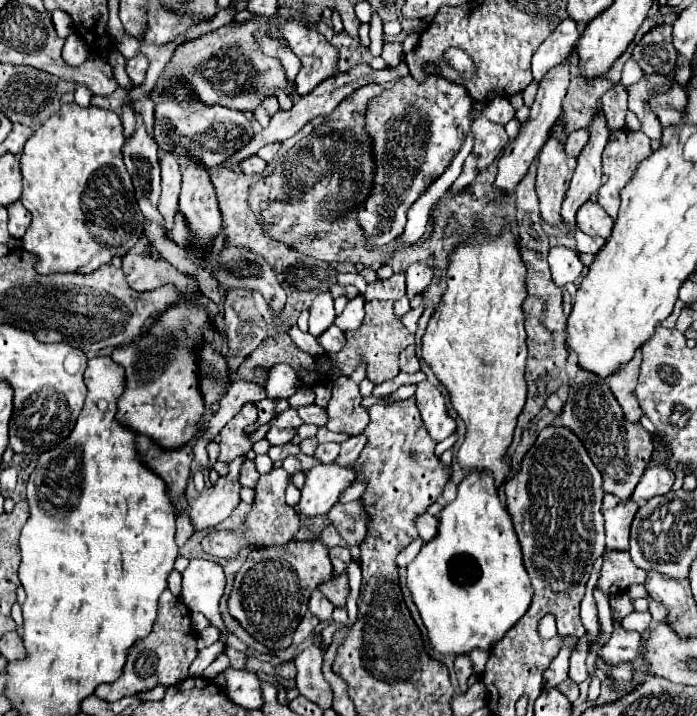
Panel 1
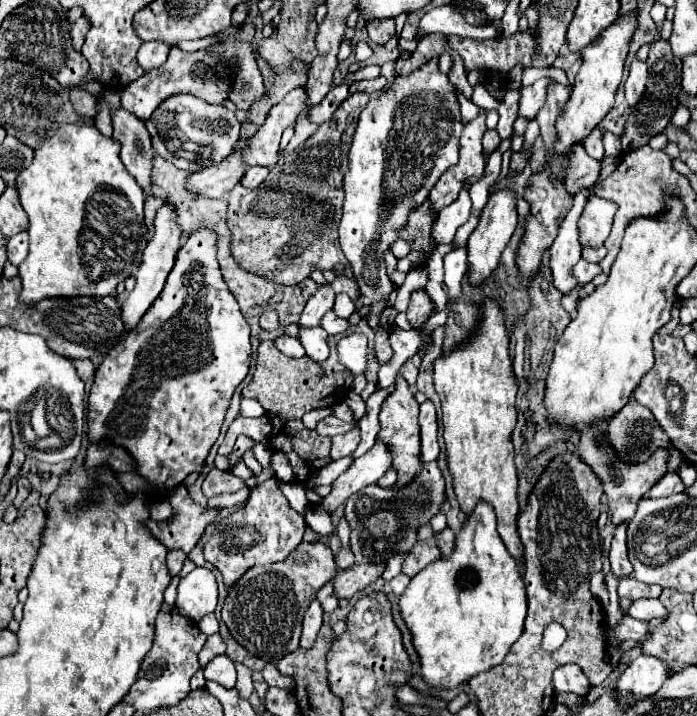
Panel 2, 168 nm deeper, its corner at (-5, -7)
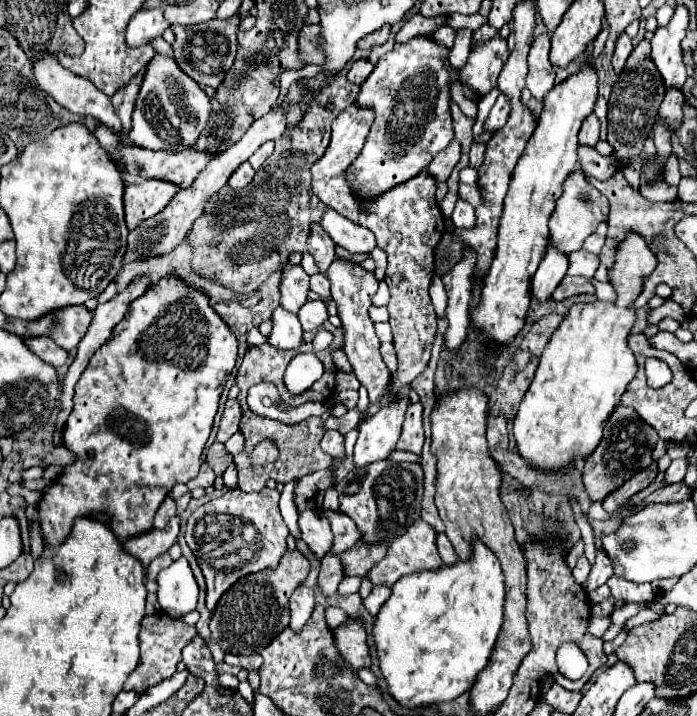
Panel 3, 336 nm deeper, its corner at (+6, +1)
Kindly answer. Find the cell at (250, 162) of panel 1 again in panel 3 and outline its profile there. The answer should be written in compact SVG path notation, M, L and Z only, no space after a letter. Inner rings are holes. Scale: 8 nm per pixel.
M244 162L232 176L230 176L230 180L228 180L228 186L232 188L232 190L240 190L240 188L246 188L250 182L252 182L252 178L254 178L254 168L250 166L250 162Z

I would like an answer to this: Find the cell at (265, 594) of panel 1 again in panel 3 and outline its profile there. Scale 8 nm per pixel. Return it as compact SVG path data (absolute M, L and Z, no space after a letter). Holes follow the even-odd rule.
M286 552L280 566L276 570L264 570L260 574L248 574L248 578L240 578L236 586L232 586L218 602L212 620L210 630L212 638L222 646L224 652L230 654L254 654L260 652L280 630L284 630L290 622L288 618L288 598L292 596L292 590L296 590L304 578L308 576L310 562L300 552Z

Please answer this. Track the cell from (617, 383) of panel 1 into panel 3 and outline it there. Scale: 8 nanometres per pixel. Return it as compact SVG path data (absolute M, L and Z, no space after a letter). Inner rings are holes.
M618 406L604 426L604 438L600 446L592 452L592 456L584 462L584 486L592 502L602 502L612 490L618 490L626 480L630 480L636 472L648 468L652 464L652 452L658 442L656 430L644 424L644 420L626 406Z

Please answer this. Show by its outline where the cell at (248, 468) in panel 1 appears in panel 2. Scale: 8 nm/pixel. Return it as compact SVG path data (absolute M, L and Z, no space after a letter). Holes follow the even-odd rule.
M211 468L209 474L205 476L205 482L203 482L203 494L207 498L219 496L225 492L237 492L241 488L247 488L247 484L241 478L229 474L229 472L217 470L217 468Z

